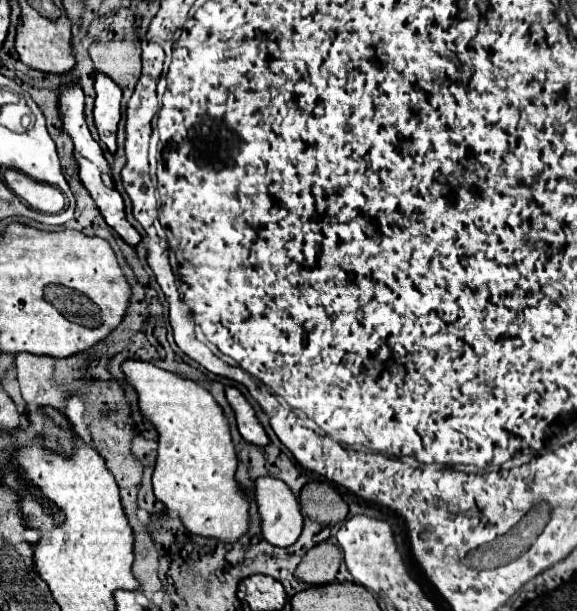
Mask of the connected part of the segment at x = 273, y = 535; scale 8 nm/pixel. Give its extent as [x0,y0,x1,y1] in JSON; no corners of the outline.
[253,477,303,547]

